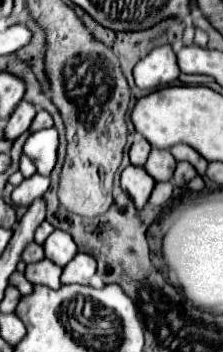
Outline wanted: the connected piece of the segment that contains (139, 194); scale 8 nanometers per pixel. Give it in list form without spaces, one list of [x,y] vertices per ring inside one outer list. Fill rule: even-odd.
[[[127,166],[123,172],[121,172],[121,188],[129,194],[129,198],[133,200],[133,204],[141,210],[147,200],[149,200],[149,194],[155,186],[155,180],[145,172],[145,168],[141,166]]]

